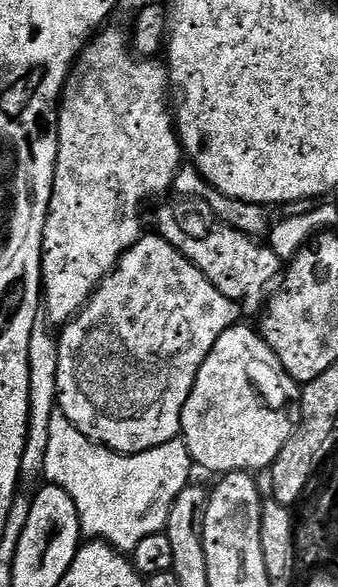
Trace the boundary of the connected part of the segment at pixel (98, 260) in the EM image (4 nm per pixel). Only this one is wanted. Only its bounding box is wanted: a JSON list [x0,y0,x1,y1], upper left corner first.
[42,28,184,327]

